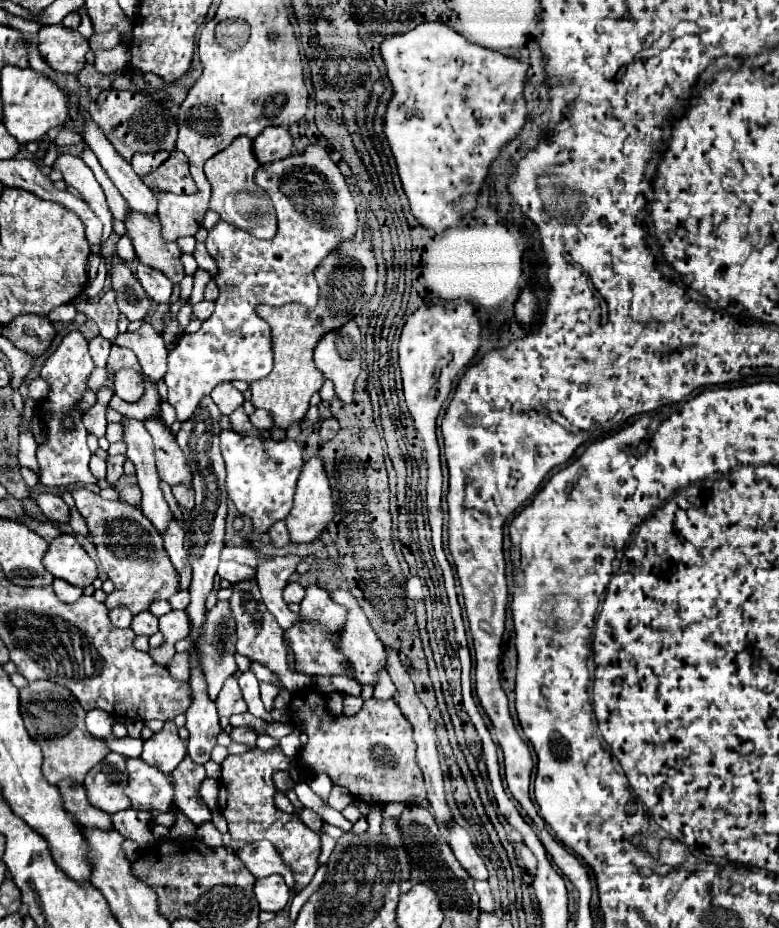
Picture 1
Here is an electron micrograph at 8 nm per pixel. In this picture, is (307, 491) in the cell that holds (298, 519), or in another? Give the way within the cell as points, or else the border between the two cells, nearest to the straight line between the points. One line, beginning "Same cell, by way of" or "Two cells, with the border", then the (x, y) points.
Same cell, by way of (302, 505)

